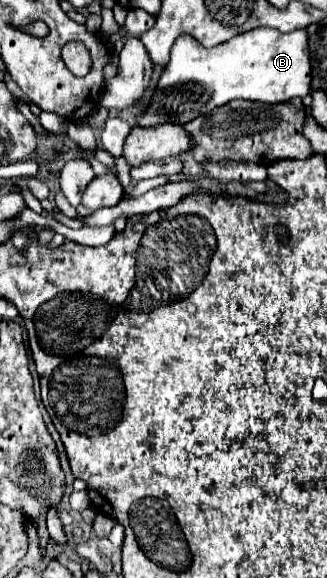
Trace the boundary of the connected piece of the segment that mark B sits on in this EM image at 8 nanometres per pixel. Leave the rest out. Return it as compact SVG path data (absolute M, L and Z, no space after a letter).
M258 27L252 31L246 31L214 49L202 49L194 37L180 37L170 53L170 61L162 71L162 77L158 81L158 91L152 97L152 103L148 107L148 113L138 117L138 125L158 125L166 121L174 123L188 123L198 115L210 113L212 109L226 105L226 101L232 99L248 99L248 101L260 101L260 103L278 103L288 101L294 97L306 97L310 93L310 49L308 49L308 33L304 31L292 31L292 33L280 33L272 27Z

